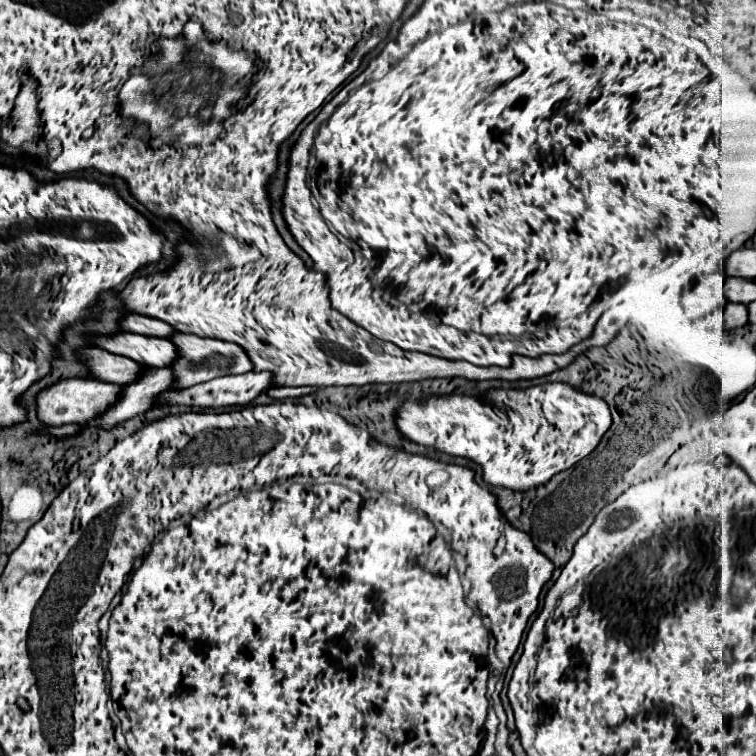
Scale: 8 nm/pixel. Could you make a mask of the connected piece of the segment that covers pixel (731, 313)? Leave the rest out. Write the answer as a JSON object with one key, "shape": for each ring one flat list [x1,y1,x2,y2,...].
{"shape":[[729,302,727,308,725,308,725,326,731,330,731,328,739,328,739,326,745,326,749,320,749,312,747,312,747,306,743,304,733,304]]}

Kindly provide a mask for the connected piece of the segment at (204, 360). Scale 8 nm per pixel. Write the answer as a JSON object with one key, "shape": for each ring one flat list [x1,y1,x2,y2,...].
{"shape":[[177,334,177,336,171,336,171,340,177,340,177,344,181,344,181,352,185,352,185,356,181,356,181,364,177,364,177,368,173,368,177,388,189,388,193,384,209,382,219,376,243,374,243,372,249,372,251,368,255,368,253,362,249,360,247,352,239,344,217,340,217,338,203,338,197,334]]}

